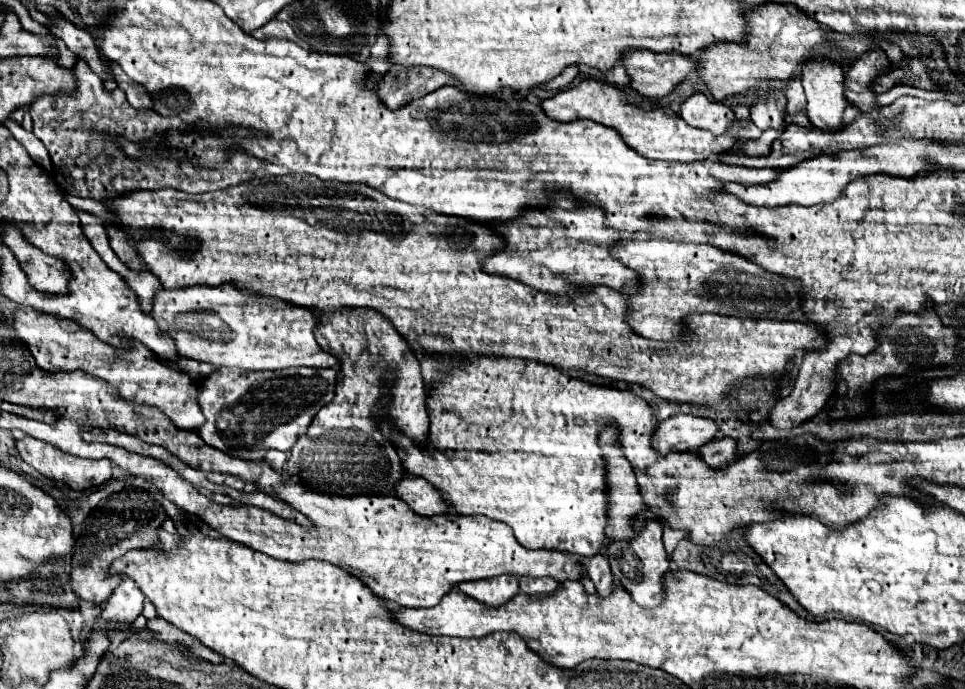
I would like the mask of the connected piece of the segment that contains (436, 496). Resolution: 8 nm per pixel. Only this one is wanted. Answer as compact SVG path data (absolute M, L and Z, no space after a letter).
M407 476L395 484L395 496L399 496L419 516L433 516L449 512L449 504L441 500L441 494L423 478Z

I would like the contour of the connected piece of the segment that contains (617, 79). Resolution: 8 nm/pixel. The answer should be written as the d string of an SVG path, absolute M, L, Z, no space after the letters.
M615 64L610 69L608 78L610 83L618 88L627 87L629 84L629 77L627 76L626 70L620 64Z

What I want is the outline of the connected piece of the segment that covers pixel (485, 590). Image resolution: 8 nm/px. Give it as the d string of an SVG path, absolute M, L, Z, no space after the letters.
M511 576L489 578L487 582L463 582L457 588L487 606L503 606L519 592L517 578Z

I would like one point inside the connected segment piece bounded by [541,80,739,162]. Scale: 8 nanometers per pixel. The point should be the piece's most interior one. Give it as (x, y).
(660, 134)

